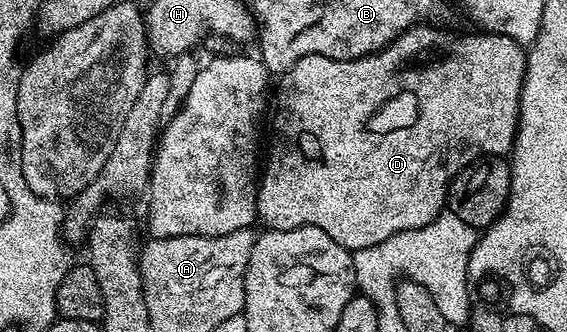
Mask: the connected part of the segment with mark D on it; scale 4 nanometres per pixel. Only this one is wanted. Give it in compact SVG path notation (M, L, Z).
M420 24L411 27L405 31L401 37L390 42L384 50L379 50L375 54L370 54L364 58L354 58L353 60L333 60L329 56L305 56L301 60L297 60L297 64L293 64L287 70L287 73L278 79L279 91L273 94L273 114L275 110L275 135L271 138L271 155L267 158L267 167L262 167L261 177L258 179L259 195L255 198L255 209L257 218L262 225L269 230L292 230L293 228L301 228L302 226L312 226L313 228L321 228L321 232L325 232L333 240L337 240L337 244L341 244L347 250L354 252L357 249L372 247L373 244L379 244L383 240L387 240L389 236L405 232L407 229L419 229L423 225L429 224L433 219L443 213L447 204L447 190L451 186L451 182L457 176L457 172L461 172L471 162L476 162L479 158L488 156L507 156L511 153L511 148L515 144L515 129L519 127L519 97L523 91L523 81L525 81L525 68L527 67L527 50L520 46L519 43L509 40L509 36L501 36L500 34L492 34L490 32L478 32L479 34L450 34L447 30L434 30L431 24Z

